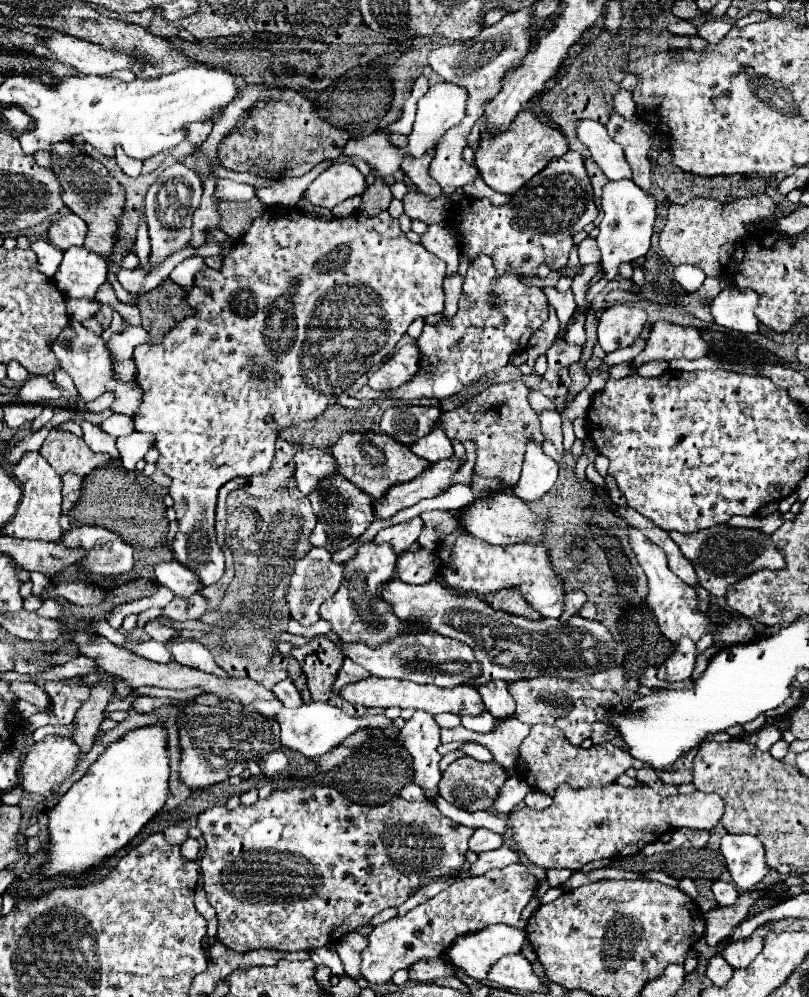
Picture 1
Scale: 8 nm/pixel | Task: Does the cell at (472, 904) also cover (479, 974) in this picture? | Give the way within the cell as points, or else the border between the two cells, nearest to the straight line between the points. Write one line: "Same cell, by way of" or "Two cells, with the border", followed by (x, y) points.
Two cells, with the border (444, 957), (449, 946), (461, 936), (480, 932), (493, 924), (521, 926)

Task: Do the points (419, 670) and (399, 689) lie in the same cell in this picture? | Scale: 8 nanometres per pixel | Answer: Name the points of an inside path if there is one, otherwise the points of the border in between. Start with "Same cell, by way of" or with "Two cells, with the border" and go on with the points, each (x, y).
Two cells, with the border (370, 675), (378, 676), (379, 678), (410, 680), (417, 684), (432, 684), (448, 689), (461, 687), (463, 684), (470, 684)

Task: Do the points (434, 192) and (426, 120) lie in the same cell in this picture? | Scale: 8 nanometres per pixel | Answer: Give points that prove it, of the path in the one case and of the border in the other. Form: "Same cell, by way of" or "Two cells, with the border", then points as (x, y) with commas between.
Two cells, with the border (408, 156), (414, 159), (419, 159), (422, 158), (427, 152), (436, 149)

